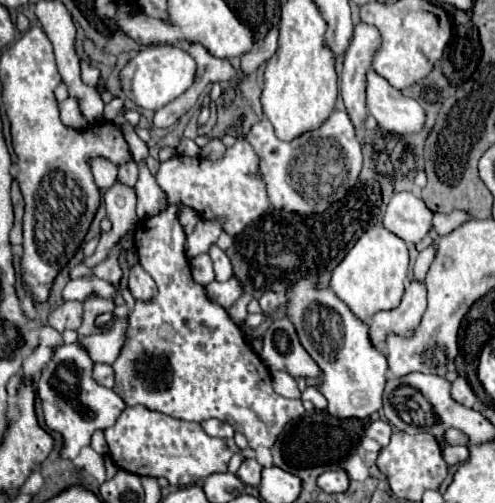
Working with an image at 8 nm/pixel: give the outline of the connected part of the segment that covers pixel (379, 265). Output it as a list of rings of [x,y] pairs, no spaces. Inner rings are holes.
[[[375,225],[359,237],[355,247],[333,269],[329,287],[353,311],[353,315],[357,315],[357,319],[367,321],[377,311],[391,311],[393,307],[399,307],[407,283],[407,273],[409,273],[407,245],[399,237],[389,233],[385,227]]]

